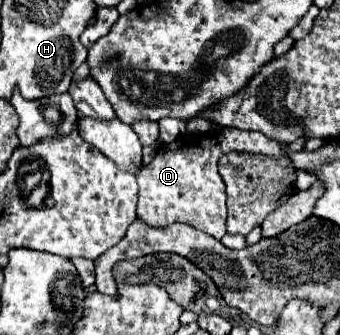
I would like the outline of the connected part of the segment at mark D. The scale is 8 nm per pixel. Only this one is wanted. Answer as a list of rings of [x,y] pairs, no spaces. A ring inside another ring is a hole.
[[[223,127],[221,131],[217,133],[211,133],[207,135],[211,137],[211,147],[207,147],[209,143],[205,141],[199,141],[199,143],[193,143],[189,139],[177,139],[169,145],[161,145],[155,159],[147,165],[147,169],[143,169],[139,175],[137,175],[137,183],[139,183],[139,203],[137,203],[137,219],[141,219],[143,223],[151,225],[151,227],[167,227],[167,225],[173,225],[173,223],[187,223],[203,233],[209,233],[213,235],[215,239],[221,239],[225,235],[225,221],[227,221],[227,215],[225,215],[225,183],[219,175],[219,157],[231,153],[231,151],[237,151],[237,153],[263,153],[263,155],[269,155],[273,159],[281,159],[285,157],[285,149],[281,147],[281,143],[273,141],[273,139],[267,139],[263,133],[259,131],[241,131],[241,129],[235,129],[235,127]]]

